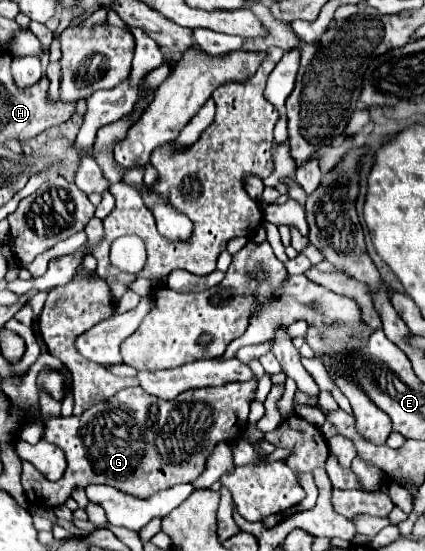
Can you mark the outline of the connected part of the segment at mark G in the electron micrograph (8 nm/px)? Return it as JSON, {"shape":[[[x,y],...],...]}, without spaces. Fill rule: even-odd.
{"shape":[[[231,382],[225,386],[217,386],[217,388],[185,390],[183,394],[179,394],[179,398],[167,402],[167,400],[149,396],[141,388],[123,388],[113,398],[87,408],[81,416],[53,418],[45,424],[43,438],[57,444],[65,452],[67,472],[63,474],[63,478],[59,482],[49,482],[47,478],[41,478],[41,474],[29,462],[23,462],[21,482],[25,488],[25,496],[27,496],[29,504],[33,504],[37,508],[55,508],[55,506],[61,506],[71,496],[73,486],[85,488],[87,484],[109,484],[135,498],[149,498],[151,494],[171,488],[175,484],[195,482],[197,476],[203,472],[205,462],[207,462],[209,454],[213,452],[213,448],[219,442],[233,444],[239,438],[239,434],[245,432],[249,404],[253,402],[255,392],[257,392],[257,382]],[[159,434],[169,434],[169,438],[167,438],[169,440],[169,460],[165,460],[157,448]]]}

